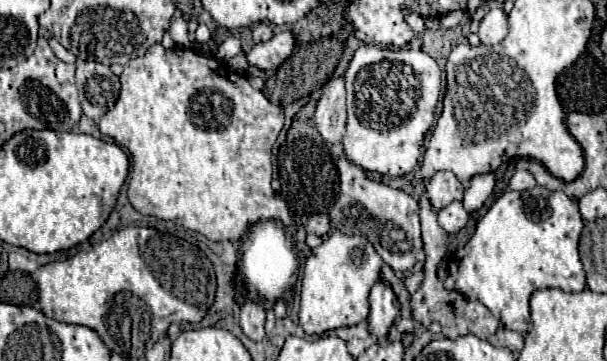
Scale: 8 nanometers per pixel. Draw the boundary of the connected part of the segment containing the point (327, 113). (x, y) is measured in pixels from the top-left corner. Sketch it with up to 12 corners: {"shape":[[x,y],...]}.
{"shape":[[331,77],[315,125],[329,143],[345,133],[345,79]]}

